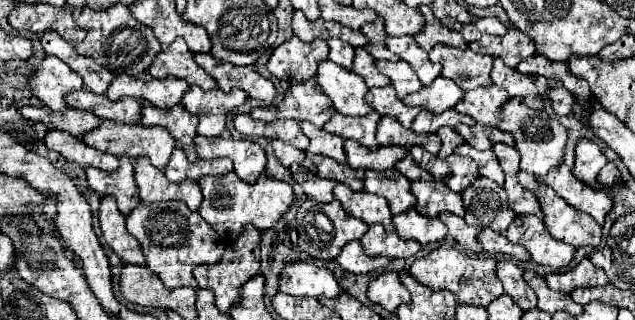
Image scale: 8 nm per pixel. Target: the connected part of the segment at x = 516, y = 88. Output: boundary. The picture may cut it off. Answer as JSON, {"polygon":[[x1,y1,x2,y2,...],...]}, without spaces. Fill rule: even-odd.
{"polygon":[[495,59,491,79,495,85,507,89,507,93,511,97,523,97,527,107,543,109,543,97,537,93,537,87,535,87,531,75,525,75,525,73,519,73,517,69,505,67,505,63,501,63,501,59]]}

